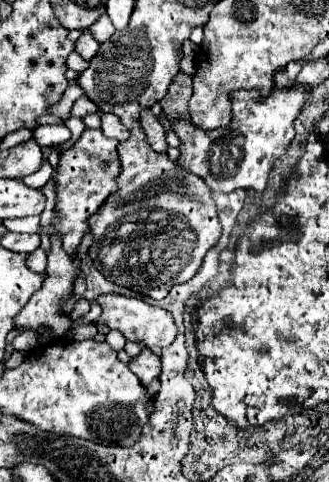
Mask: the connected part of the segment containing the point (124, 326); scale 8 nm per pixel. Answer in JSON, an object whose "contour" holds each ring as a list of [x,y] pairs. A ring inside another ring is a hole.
{"contour":[[[114,293],[96,297],[96,303],[100,305],[102,315],[94,321],[94,325],[106,325],[108,329],[116,329],[116,331],[120,331],[126,337],[126,341],[138,343],[144,349],[160,353],[164,347],[172,345],[172,341],[176,339],[174,319],[162,307],[154,307],[154,305],[148,305],[148,303],[140,301],[140,299],[124,297],[124,295],[114,295]]]}

